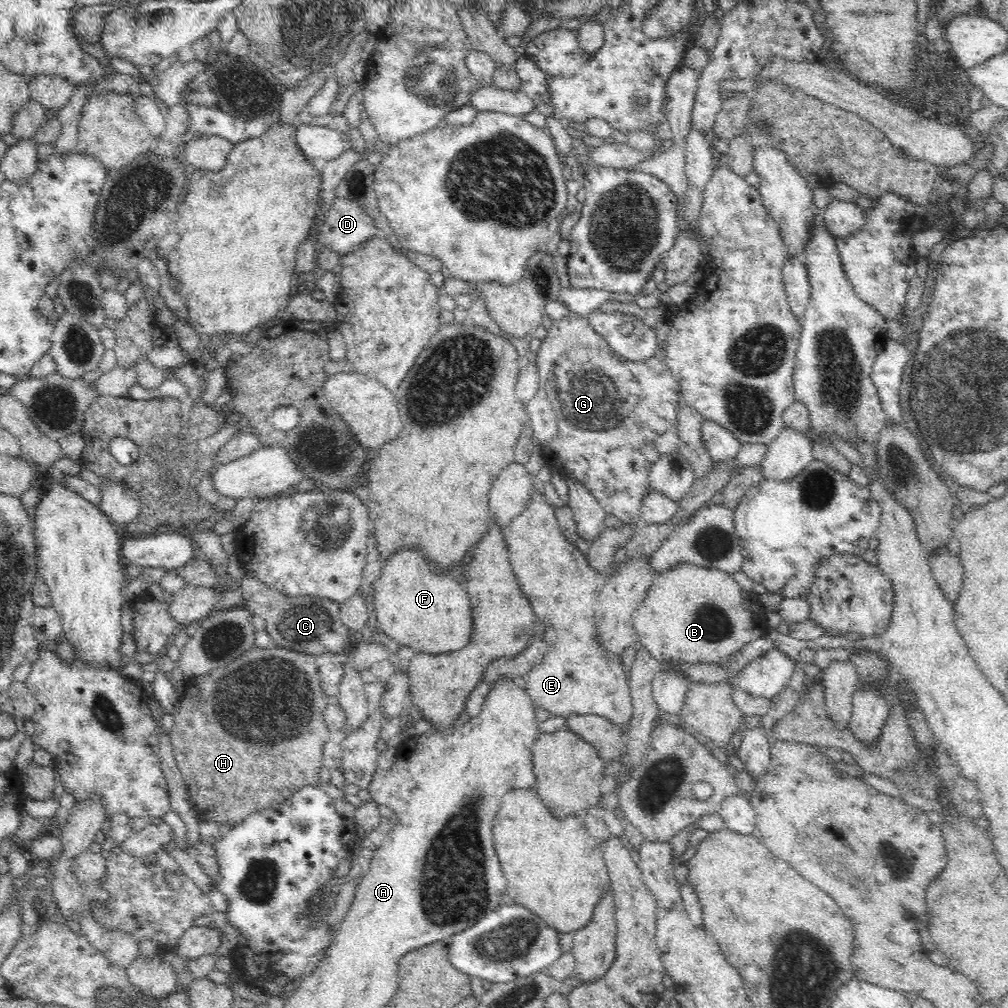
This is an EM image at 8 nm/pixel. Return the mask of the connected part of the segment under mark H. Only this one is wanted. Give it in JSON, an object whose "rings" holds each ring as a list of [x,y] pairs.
{"rings":[[[269,646],[267,648],[254,647],[250,651],[244,652],[242,657],[234,660],[225,668],[216,668],[210,673],[192,676],[186,681],[186,690],[179,695],[179,705],[175,717],[175,725],[169,734],[173,753],[178,763],[178,768],[185,778],[185,785],[190,802],[196,809],[200,819],[213,820],[221,824],[234,825],[245,819],[249,814],[261,811],[265,808],[276,808],[279,804],[285,803],[299,788],[305,786],[316,786],[319,782],[319,770],[323,766],[323,748],[329,739],[334,735],[327,728],[323,712],[332,699],[324,692],[320,677],[319,668],[313,655],[302,652],[293,652],[286,648]]]}

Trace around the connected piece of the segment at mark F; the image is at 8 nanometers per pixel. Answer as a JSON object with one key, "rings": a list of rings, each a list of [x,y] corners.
{"rings":[[[402,548],[402,550],[398,550],[396,554],[390,556],[386,562],[384,562],[381,566],[380,579],[378,582],[374,584],[374,609],[372,612],[373,616],[373,624],[377,626],[377,628],[381,629],[386,633],[387,636],[393,638],[399,645],[411,648],[417,653],[426,653],[432,655],[443,654],[446,652],[457,652],[463,650],[468,642],[470,642],[470,636],[473,630],[474,618],[471,611],[471,603],[468,600],[468,594],[456,594],[456,590],[464,590],[464,586],[462,588],[458,588],[457,580],[453,579],[446,572],[436,572],[435,568],[433,568],[433,564],[429,562],[427,558],[424,558],[420,552],[418,552],[417,548]]]}

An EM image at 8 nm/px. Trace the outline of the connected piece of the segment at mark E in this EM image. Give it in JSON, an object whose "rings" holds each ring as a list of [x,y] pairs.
{"rings":[[[540,486],[535,487],[530,494],[530,502],[526,504],[526,510],[514,516],[510,530],[504,534],[510,550],[510,562],[524,597],[533,608],[537,620],[557,632],[557,639],[554,640],[554,645],[550,646],[550,652],[537,666],[523,675],[521,681],[536,708],[548,710],[553,716],[566,717],[570,714],[603,716],[615,726],[622,728],[628,736],[633,715],[628,673],[624,673],[621,659],[612,659],[606,655],[606,651],[597,640],[598,633],[595,632],[597,599],[608,580],[608,571],[602,573],[592,568],[585,554],[573,542],[566,540],[559,529],[553,508],[554,506],[546,501]]]}

